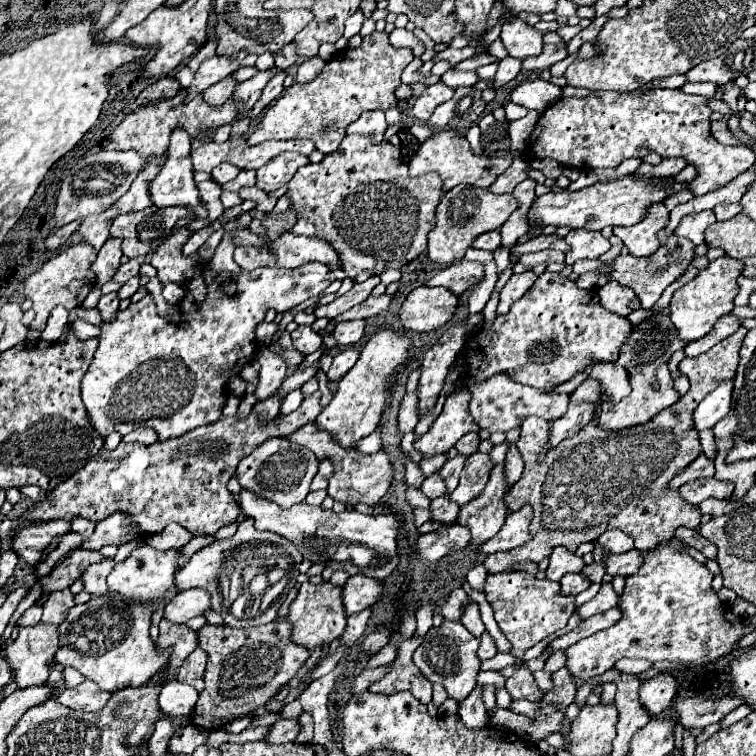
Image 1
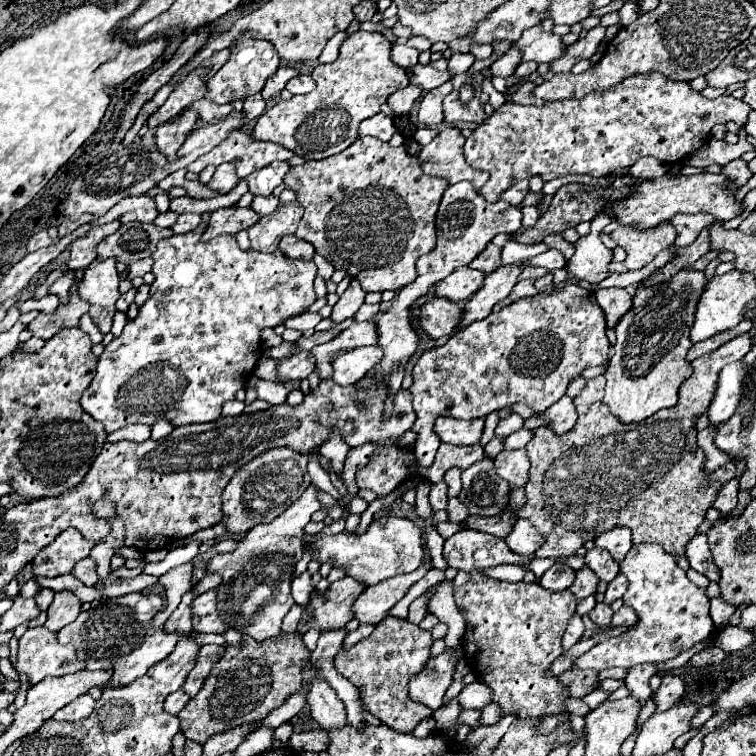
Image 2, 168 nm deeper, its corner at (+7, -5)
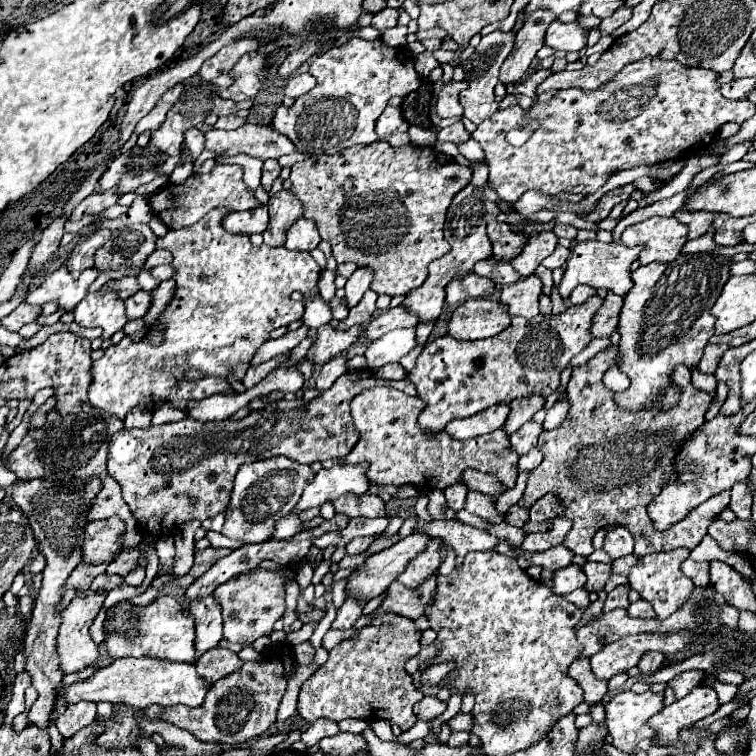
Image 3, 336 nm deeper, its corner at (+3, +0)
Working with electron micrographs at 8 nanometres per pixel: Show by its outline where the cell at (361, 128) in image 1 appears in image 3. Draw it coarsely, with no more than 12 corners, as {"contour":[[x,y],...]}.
{"contour":[[387,106],[375,130],[379,136],[407,132],[401,110]]}

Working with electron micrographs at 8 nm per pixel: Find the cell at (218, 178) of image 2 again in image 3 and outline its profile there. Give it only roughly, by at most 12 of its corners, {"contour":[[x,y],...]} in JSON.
{"contour":[[215,164],[149,196],[169,230],[213,208],[257,208],[241,166]]}

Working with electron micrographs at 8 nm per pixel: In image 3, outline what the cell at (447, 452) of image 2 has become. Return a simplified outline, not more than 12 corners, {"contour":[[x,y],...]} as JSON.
{"contour":[[395,388],[351,401],[361,440],[347,464],[373,484],[445,490],[467,468],[517,482],[503,428],[455,440],[417,424]]}

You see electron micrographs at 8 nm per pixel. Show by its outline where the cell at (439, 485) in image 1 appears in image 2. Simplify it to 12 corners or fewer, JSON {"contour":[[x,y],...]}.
{"contour":[[443,481],[431,485],[429,493],[433,511],[445,509],[447,485]]}

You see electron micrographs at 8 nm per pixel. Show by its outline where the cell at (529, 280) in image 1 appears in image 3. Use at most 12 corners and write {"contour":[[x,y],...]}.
{"contour":[[531,274],[505,286],[511,316],[539,314],[541,280]]}

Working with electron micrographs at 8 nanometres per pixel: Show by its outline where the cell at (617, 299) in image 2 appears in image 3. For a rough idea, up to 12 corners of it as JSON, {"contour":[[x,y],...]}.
{"contour":[[607,292],[591,322],[593,338],[609,338],[619,324],[621,296]]}

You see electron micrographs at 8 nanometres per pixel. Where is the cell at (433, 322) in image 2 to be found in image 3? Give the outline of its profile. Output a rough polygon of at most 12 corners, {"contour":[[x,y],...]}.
{"contour":[[467,300],[449,322],[461,340],[491,338],[511,324],[497,300]]}

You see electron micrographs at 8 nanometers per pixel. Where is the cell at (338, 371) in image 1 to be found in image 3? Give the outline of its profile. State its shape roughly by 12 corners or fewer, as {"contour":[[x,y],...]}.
{"contour":[[415,328],[391,330],[365,352],[375,370],[417,344]]}

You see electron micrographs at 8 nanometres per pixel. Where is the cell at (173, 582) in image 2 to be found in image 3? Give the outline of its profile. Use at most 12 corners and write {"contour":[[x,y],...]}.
{"contour":[[207,548],[195,554],[191,576],[207,568],[231,553],[228,548]]}

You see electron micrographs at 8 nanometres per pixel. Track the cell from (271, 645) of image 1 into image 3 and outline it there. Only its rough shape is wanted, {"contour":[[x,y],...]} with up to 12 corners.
{"contour":[[289,646],[215,682],[201,708],[161,720],[231,746],[275,722],[295,670]]}

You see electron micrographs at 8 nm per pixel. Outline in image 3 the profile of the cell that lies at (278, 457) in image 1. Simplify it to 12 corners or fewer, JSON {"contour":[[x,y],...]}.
{"contour":[[285,456],[243,464],[223,534],[273,538],[315,474]]}

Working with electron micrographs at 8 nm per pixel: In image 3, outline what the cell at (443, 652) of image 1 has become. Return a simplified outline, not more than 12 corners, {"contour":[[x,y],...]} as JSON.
{"contour":[[423,698],[415,704],[419,720],[433,720],[445,712],[439,698]]}

